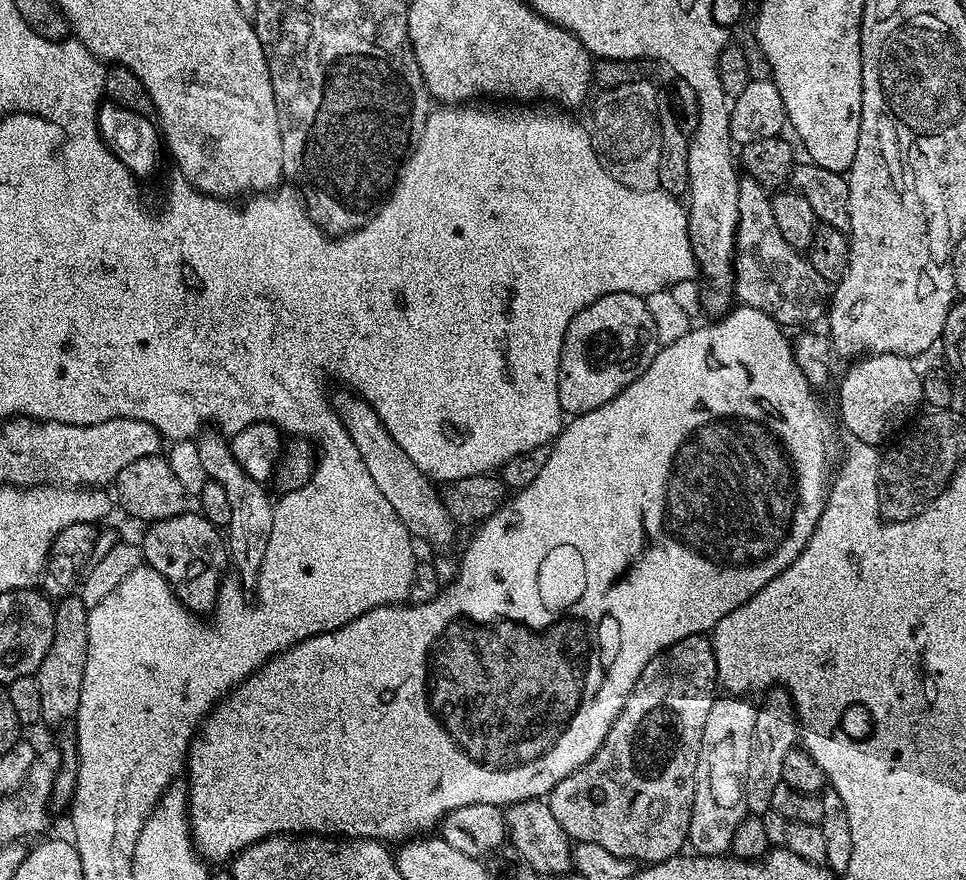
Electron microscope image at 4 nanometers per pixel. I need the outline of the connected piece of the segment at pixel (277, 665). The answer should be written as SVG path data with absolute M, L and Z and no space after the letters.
M745 306L736 307L733 307L723 318L717 319L720 320L717 324L708 324L705 328L693 327L691 332L678 338L678 342L663 345L650 362L647 370L637 380L630 382L630 386L626 386L626 390L622 390L610 402L589 412L573 415L564 427L559 429L555 439L551 441L546 466L542 466L542 474L538 474L538 478L534 478L534 482L530 482L530 486L519 489L513 495L516 497L512 496L511 499L503 503L492 516L487 517L473 531L477 532L473 534L468 549L465 550L464 556L459 557L457 576L452 584L439 591L433 600L421 604L404 602L378 606L374 610L346 622L346 626L342 626L338 630L311 636L298 642L292 648L285 648L272 659L267 660L257 672L250 673L243 682L237 684L213 707L212 711L204 717L198 734L193 736L191 744L188 745L186 761L188 825L192 828L192 842L196 845L196 851L204 857L205 861L231 861L232 857L240 853L242 849L248 848L251 844L257 844L259 840L265 840L267 836L277 834L323 834L329 838L404 842L409 838L419 837L421 834L435 829L438 822L443 821L444 817L449 816L462 806L471 804L507 806L523 800L538 800L547 797L548 793L554 790L554 786L558 786L558 782L562 782L562 778L574 774L574 770L578 770L586 761L594 758L594 754L602 746L606 734L610 734L610 726L614 726L614 722L618 718L630 690L634 690L642 670L646 670L646 666L659 652L666 652L674 642L687 636L711 633L716 624L722 622L722 618L726 618L726 614L738 610L738 606L742 606L747 600L754 598L754 594L758 594L758 590L762 590L769 582L779 578L782 570L786 570L786 566L790 566L796 561L798 554L804 552L806 542L810 542L810 538L818 526L818 518L824 509L824 501L830 487L828 420L824 417L823 406L816 401L817 389L812 386L811 382L807 380L806 374L799 368L798 362L795 360L793 345L784 337L785 329L762 310Z

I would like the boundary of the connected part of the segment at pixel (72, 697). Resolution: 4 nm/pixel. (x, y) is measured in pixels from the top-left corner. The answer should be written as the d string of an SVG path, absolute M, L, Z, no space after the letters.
M72 596L55 605L54 639L35 675L40 690L41 721L45 725L56 726L75 717L78 702L81 701L82 678L85 677L87 618L88 609L79 597Z

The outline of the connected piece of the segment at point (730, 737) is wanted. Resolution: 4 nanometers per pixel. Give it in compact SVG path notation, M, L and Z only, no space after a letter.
M724 694L712 701L710 715L706 717L706 730L702 730L702 750L698 750L698 770L694 786L694 806L690 814L688 844L698 856L722 856L732 847L734 830L743 822L748 807L744 801L744 779L750 766L750 750L754 746L756 725L755 703L736 694Z

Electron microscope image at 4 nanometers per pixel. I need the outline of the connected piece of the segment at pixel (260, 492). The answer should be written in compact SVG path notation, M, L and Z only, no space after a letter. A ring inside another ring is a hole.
M223 435L199 437L199 467L206 470L208 479L218 482L226 490L227 501L230 502L230 520L226 527L226 547L231 567L236 567L240 580L248 586L255 585L260 577L262 558L266 554L266 546L270 542L270 530L274 522L274 505L270 497L264 493L264 484L250 478L244 473L236 460L229 441ZM224 439L224 440L223 440Z

